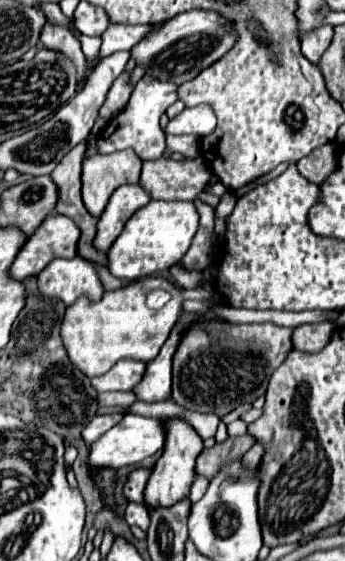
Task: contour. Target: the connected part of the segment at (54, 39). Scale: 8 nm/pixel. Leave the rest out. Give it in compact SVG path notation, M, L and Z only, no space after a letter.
M45 24L43 32L41 32L41 44L47 50L57 50L59 54L69 56L69 60L77 66L77 86L83 86L89 68L87 68L87 60L81 52L81 42L77 38L73 38L73 34L69 30Z

